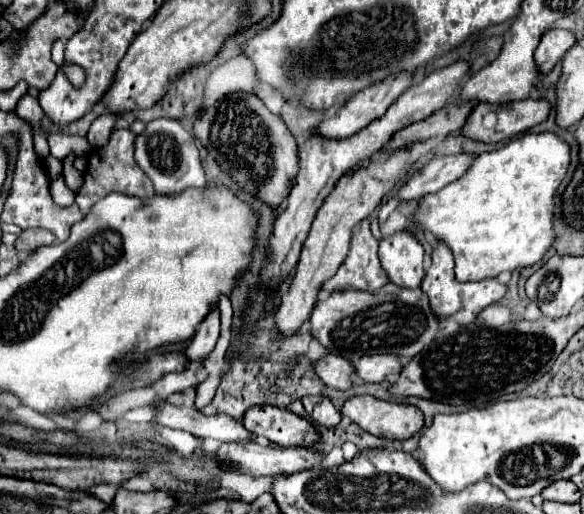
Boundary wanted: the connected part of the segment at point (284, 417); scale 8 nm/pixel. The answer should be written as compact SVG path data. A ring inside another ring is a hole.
M251 406L243 416L243 426L253 434L261 434L279 446L315 446L315 428L297 414L275 406Z

